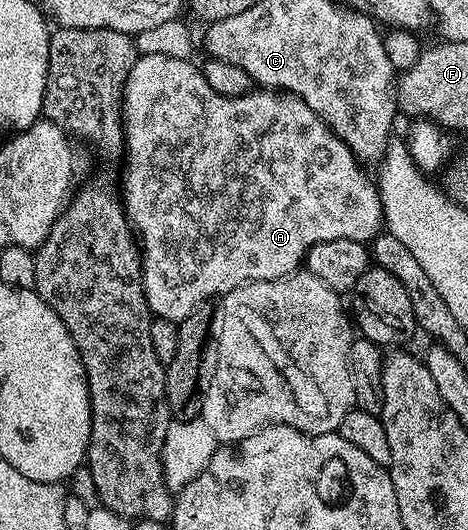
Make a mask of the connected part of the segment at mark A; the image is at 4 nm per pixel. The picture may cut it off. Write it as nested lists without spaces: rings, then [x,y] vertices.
[[[150,54],[149,56],[137,55],[134,66],[128,75],[128,81],[124,87],[124,150],[126,159],[124,164],[124,192],[122,191],[122,203],[125,213],[128,217],[129,224],[132,225],[135,235],[138,237],[138,243],[142,249],[142,259],[144,261],[144,293],[146,294],[146,302],[148,309],[151,310],[153,317],[161,320],[175,320],[177,322],[185,320],[199,304],[211,301],[213,298],[219,298],[230,290],[234,290],[243,284],[253,284],[259,280],[281,280],[284,276],[291,276],[305,263],[308,251],[318,242],[334,242],[335,240],[359,240],[361,242],[370,242],[375,236],[379,236],[385,227],[384,207],[380,201],[379,187],[363,172],[361,161],[356,159],[354,153],[348,149],[346,142],[342,142],[332,133],[329,128],[322,122],[322,118],[318,118],[318,114],[314,114],[314,110],[310,110],[310,106],[306,106],[306,102],[302,102],[297,96],[289,96],[279,90],[250,90],[245,96],[223,96],[214,90],[210,90],[210,86],[206,82],[203,71],[199,67],[192,65],[191,59],[183,60],[182,58],[166,58],[162,54]]]

